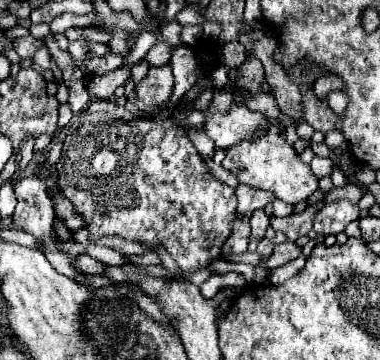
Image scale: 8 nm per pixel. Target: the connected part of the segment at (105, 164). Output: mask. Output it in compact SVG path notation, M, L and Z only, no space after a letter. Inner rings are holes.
M90 98L88 108L80 112L66 130L62 156L56 164L60 188L66 198L74 202L76 210L88 218L94 236L118 234L126 240L140 240L152 248L162 242L184 272L206 268L210 260L222 256L222 246L232 232L232 220L236 216L234 190L206 168L188 134L172 118L158 116L156 120L144 120L132 114L124 118L118 110L108 114L112 104L110 100ZM176 202L196 202L196 210L204 206L204 214L172 214L172 210L180 210Z

